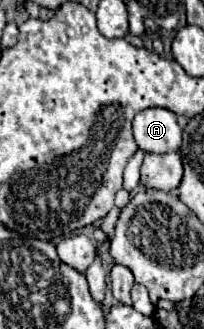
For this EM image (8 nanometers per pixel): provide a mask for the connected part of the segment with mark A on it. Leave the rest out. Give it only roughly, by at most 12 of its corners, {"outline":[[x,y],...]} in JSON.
{"outline":[[149,107],[133,119],[135,141],[147,153],[177,151],[177,115]]}

